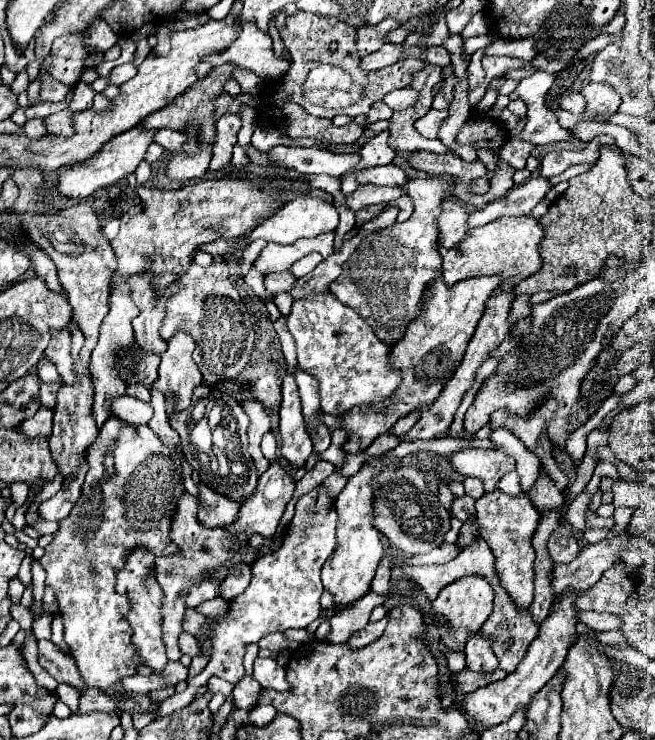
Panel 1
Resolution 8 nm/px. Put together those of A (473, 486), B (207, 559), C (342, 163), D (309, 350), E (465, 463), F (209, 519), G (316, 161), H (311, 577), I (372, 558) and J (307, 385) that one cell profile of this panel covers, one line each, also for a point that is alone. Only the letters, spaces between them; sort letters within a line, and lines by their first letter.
A
B
C G
D
E
F
H
I
J

